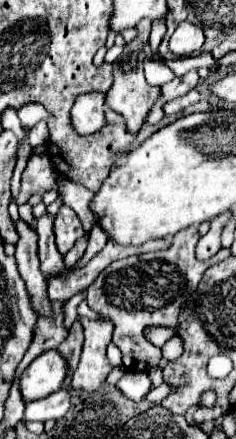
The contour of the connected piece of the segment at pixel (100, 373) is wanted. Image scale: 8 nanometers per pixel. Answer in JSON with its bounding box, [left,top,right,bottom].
[71,316,113,392]

